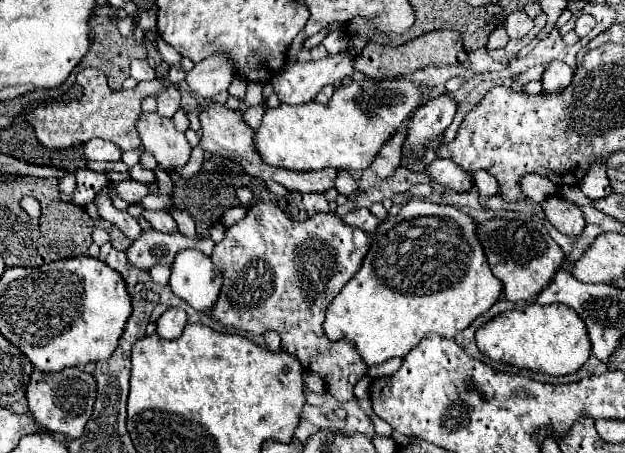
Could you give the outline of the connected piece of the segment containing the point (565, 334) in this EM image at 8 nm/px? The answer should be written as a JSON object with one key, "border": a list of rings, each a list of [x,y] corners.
{"border":[[[529,303],[521,311],[503,311],[491,321],[487,321],[483,327],[477,329],[477,347],[483,355],[487,355],[493,361],[503,361],[505,365],[513,365],[519,369],[529,369],[537,373],[547,373],[547,375],[569,375],[575,373],[577,369],[583,367],[583,363],[591,355],[591,341],[587,335],[587,327],[581,321],[581,317],[567,305],[555,303],[555,305],[537,305]]]}

